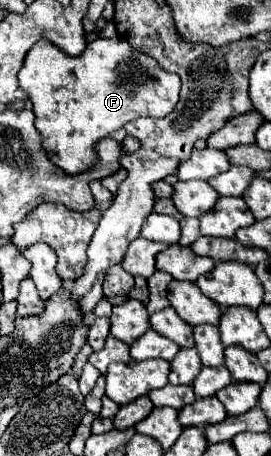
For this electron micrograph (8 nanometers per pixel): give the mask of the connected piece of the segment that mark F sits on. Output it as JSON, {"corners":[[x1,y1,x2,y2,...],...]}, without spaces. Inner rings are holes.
{"corners":[[117,36,111,40,97,38,89,42,85,52,77,58,65,54,47,40,39,40,25,56,25,64,19,72,19,88,25,90,33,102,35,126,43,138,45,150,51,154,51,160,67,174,79,174,99,164,95,146,101,138,107,138,111,132,141,116,167,116,179,100,181,80,177,74,163,70,155,58,137,52,125,38]]}

